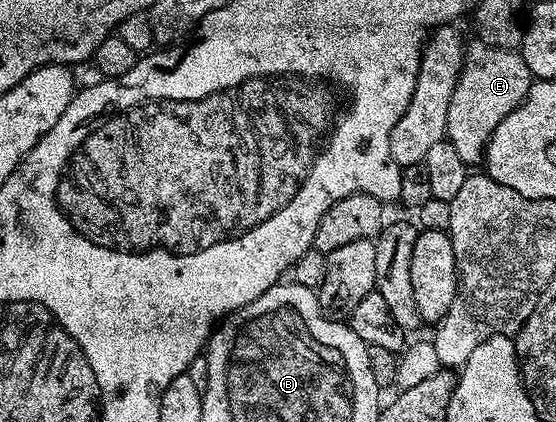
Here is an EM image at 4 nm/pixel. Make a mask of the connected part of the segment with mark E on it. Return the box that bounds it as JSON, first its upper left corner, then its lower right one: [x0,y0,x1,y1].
[446,40,532,167]

